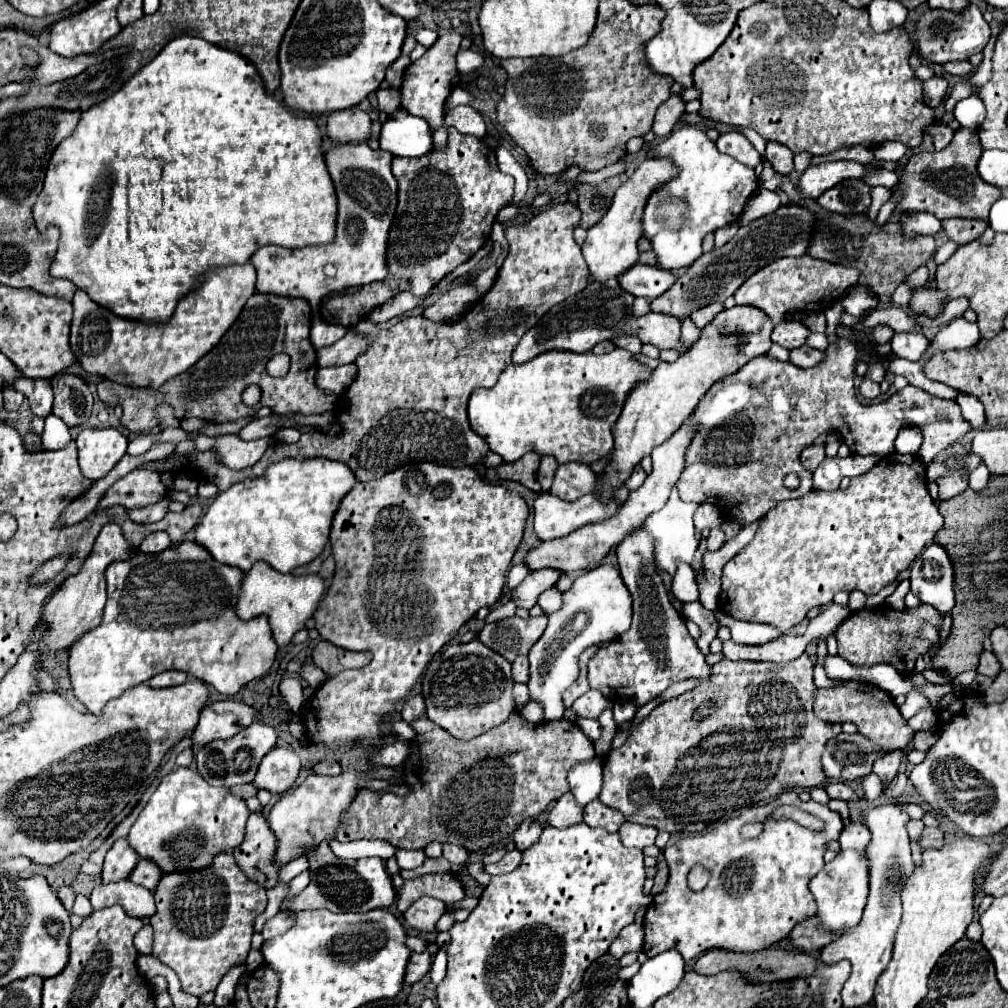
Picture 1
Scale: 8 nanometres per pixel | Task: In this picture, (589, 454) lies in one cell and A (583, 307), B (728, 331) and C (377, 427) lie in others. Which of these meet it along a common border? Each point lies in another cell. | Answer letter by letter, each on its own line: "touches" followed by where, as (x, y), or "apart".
A: touches (552, 350)
B: touches (622, 408)
C: touches (467, 407)

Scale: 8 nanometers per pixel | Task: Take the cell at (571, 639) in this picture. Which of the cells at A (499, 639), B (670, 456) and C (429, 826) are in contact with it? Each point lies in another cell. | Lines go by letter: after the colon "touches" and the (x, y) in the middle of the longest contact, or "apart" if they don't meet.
A: touches (540, 636)
B: touches (593, 567)
C: touches (552, 721)

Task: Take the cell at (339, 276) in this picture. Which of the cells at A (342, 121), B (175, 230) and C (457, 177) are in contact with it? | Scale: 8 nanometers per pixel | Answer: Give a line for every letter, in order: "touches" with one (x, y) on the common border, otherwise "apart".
A: touches (352, 142)
B: touches (335, 219)
C: touches (388, 232)

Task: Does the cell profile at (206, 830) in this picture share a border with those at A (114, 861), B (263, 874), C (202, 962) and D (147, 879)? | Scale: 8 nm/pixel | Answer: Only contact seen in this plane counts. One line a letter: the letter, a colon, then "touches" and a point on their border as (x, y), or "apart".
A: touches (132, 847)
B: touches (244, 832)
C: touches (198, 868)
D: touches (153, 862)

